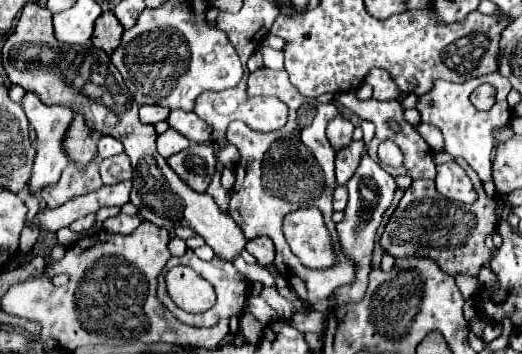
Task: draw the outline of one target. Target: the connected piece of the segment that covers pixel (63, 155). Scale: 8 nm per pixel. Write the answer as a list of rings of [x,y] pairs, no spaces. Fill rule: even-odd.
[[[26,93],[24,99],[22,99],[22,107],[24,107],[24,113],[30,121],[30,125],[36,129],[36,145],[38,145],[38,153],[36,153],[36,159],[34,159],[34,167],[32,167],[32,177],[28,181],[28,189],[38,193],[40,189],[44,189],[46,185],[52,185],[60,179],[60,173],[62,169],[68,165],[68,153],[64,149],[64,137],[66,137],[66,131],[72,123],[72,117],[74,117],[74,111],[72,109],[66,109],[66,107],[50,107],[50,105],[44,105],[34,93]]]

